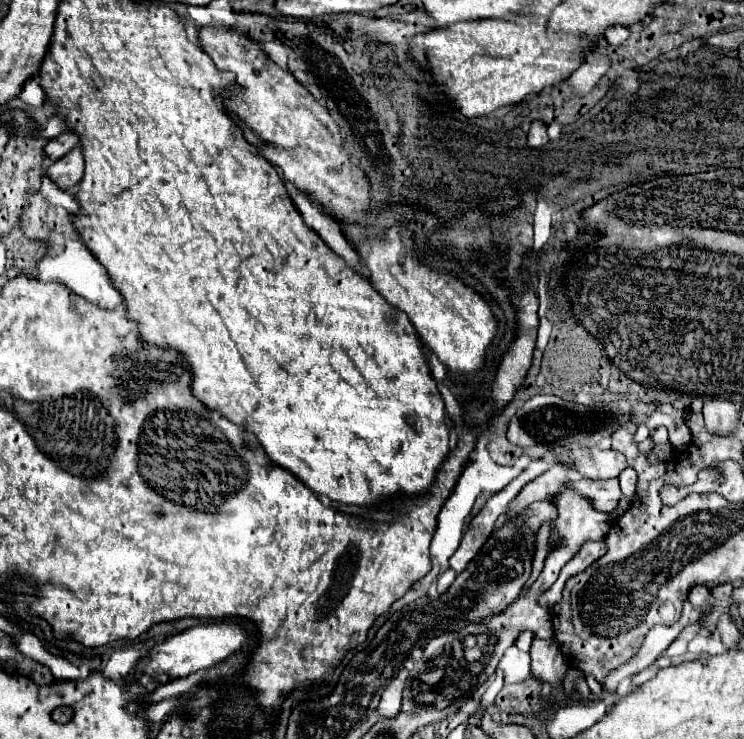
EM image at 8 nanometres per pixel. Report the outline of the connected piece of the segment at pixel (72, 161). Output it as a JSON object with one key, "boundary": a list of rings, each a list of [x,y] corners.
{"boundary":[[[76,146],[64,158],[52,162],[52,166],[46,170],[46,176],[62,190],[70,190],[72,186],[76,186],[82,174],[84,174],[84,158],[80,146]]]}

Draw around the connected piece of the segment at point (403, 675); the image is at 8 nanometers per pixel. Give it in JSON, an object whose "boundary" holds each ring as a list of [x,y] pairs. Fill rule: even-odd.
{"boundary":[[[402,670],[390,682],[390,686],[386,688],[386,692],[382,692],[382,700],[380,700],[380,706],[378,706],[378,712],[380,712],[382,718],[394,718],[394,716],[398,716],[400,704],[402,704],[402,690],[404,690],[406,678],[408,678],[408,672]]]}

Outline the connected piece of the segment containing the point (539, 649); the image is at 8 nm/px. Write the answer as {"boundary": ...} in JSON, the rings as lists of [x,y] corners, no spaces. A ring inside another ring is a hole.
{"boundary":[[[534,638],[530,656],[532,656],[534,676],[538,676],[544,684],[554,684],[554,682],[560,684],[564,672],[568,670],[568,664],[566,664],[566,658],[562,656],[556,640]]]}

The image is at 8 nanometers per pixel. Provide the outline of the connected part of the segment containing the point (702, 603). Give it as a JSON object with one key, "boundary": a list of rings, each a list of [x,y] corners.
{"boundary":[[[694,586],[690,590],[690,600],[692,600],[694,608],[700,608],[700,610],[710,608],[710,604],[706,604],[706,600],[708,600],[708,588],[706,586]]]}

